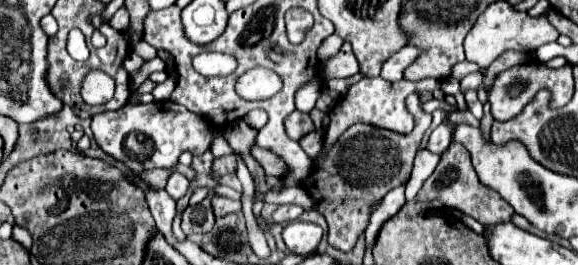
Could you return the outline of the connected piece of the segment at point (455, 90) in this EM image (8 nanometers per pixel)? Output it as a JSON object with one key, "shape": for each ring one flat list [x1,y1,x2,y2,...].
{"shape":[[455,78,443,80,443,82,441,82,441,90,443,90,445,94,451,94,451,96,455,96,458,106,461,109,465,108,465,96,463,96,463,92,461,92,461,86,459,86,459,82,457,82]]}

